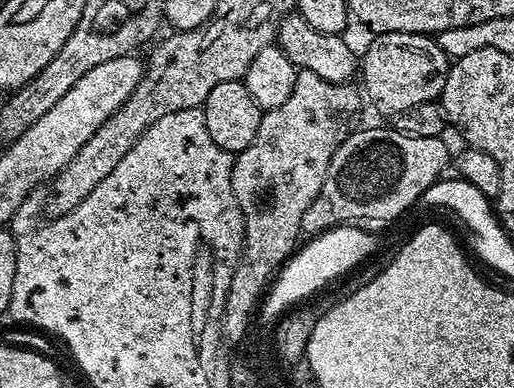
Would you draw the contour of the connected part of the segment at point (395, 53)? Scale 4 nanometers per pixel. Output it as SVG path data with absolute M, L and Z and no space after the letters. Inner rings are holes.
M381 33L370 39L367 50L361 53L362 88L366 100L375 104L377 112L391 119L409 111L409 107L417 107L417 103L435 101L442 94L449 59L434 36L425 33Z

